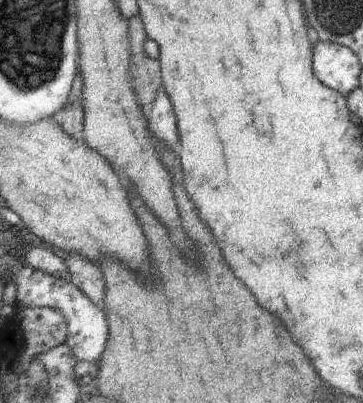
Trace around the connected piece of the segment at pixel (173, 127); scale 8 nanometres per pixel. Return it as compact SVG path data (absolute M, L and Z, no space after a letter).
M162 89L158 93L158 101L154 103L154 111L150 121L150 129L154 131L156 139L162 145L168 147L176 147L180 143L180 131L178 131L178 117L176 117L176 109L166 93L166 89Z

